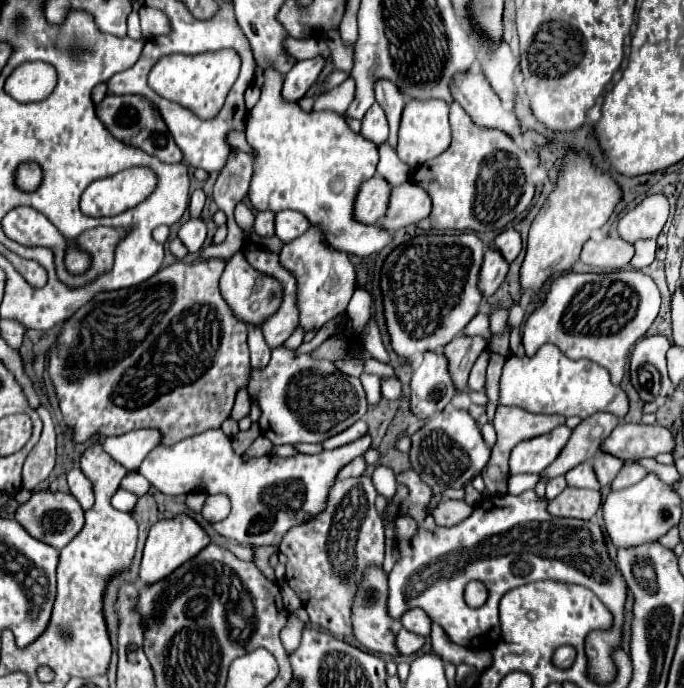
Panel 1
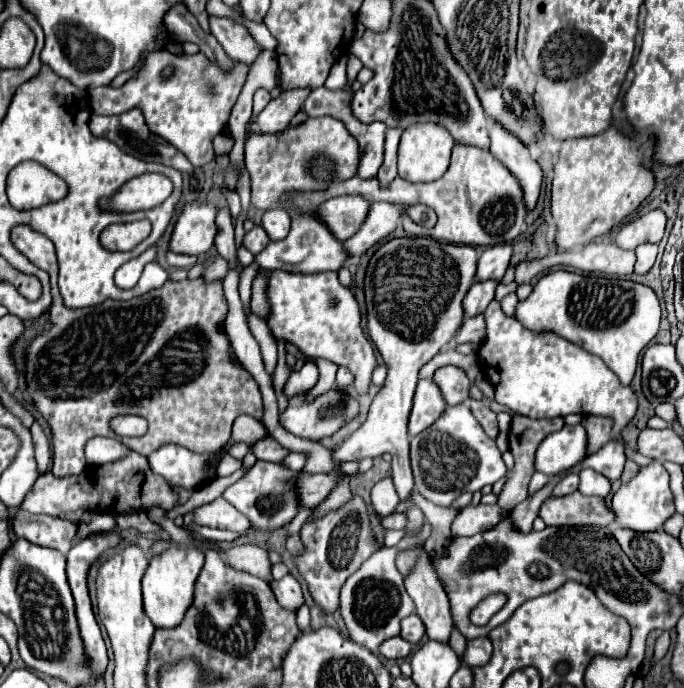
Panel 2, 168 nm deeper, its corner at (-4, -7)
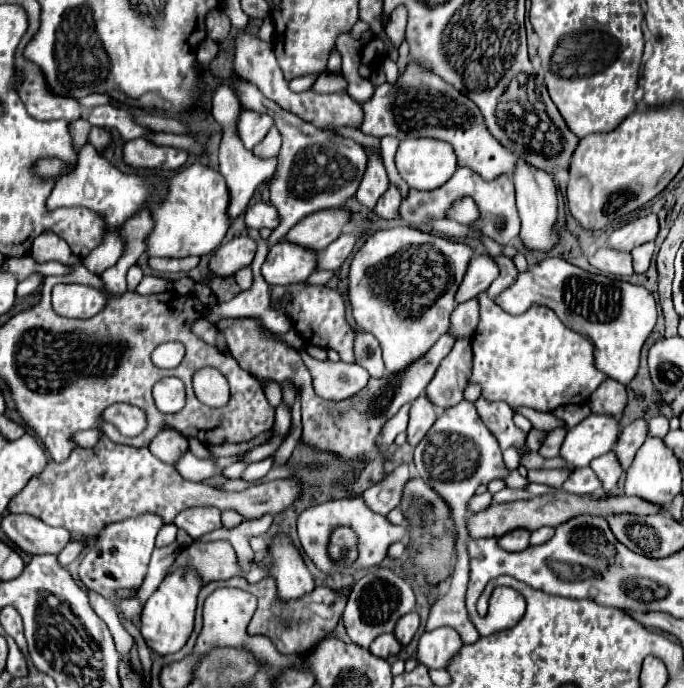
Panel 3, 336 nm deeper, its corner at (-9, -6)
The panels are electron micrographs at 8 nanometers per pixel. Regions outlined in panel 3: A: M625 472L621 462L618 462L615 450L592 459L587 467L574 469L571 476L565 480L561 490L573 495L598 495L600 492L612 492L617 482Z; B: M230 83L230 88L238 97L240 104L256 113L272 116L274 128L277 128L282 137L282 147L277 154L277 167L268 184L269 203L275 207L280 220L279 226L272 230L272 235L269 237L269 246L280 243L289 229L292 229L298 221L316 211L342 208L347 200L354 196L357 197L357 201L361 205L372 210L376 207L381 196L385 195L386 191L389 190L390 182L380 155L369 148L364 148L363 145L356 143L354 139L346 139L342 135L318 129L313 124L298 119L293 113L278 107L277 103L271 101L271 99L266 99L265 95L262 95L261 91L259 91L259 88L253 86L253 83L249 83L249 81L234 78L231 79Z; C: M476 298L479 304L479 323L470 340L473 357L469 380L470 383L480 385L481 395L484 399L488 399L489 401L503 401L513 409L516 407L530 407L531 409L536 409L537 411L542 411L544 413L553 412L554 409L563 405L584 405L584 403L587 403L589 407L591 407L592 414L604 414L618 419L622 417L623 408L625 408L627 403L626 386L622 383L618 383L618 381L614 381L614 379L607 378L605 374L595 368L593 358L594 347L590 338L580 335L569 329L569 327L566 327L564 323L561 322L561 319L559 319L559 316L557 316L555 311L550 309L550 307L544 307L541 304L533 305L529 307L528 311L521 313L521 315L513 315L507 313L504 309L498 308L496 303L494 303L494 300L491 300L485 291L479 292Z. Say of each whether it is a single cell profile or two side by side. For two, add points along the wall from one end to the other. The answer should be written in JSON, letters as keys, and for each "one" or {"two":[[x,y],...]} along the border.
{"A":{"two":[[590,465],[590,468],[601,482],[603,490]]},"B":{"two":[[366,148],[367,162],[355,195]]},"C":{"two":[[607,378],[588,396],[587,402]]}}

